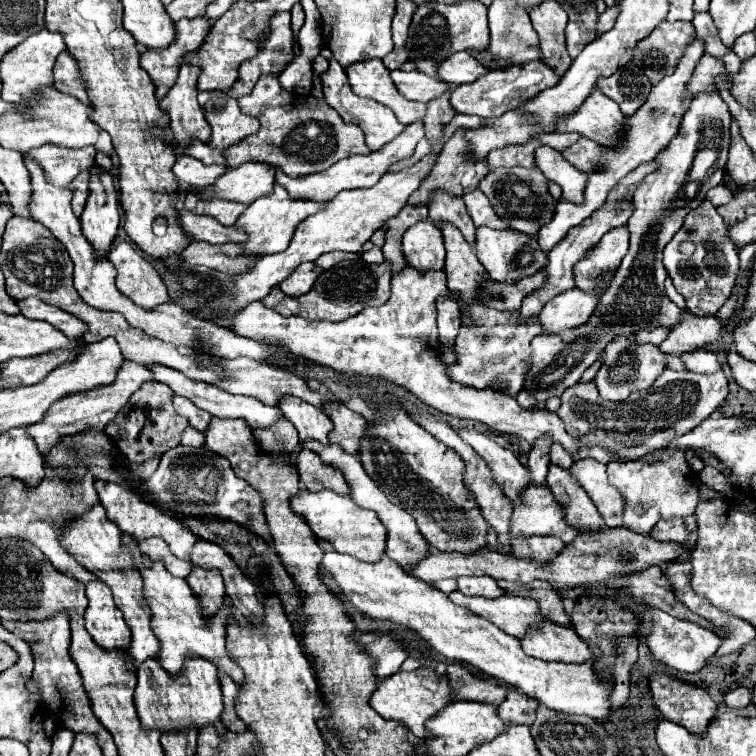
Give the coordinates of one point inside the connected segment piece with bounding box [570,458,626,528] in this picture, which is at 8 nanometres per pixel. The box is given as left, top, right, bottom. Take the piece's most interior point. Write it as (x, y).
(592, 475)

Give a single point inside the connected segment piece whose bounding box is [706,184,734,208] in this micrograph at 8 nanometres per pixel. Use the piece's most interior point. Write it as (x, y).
(721, 194)

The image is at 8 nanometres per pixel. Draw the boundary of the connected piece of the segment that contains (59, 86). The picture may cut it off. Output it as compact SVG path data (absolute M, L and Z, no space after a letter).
M66 50L58 56L54 66L54 88L88 104L86 88L82 84L82 78L78 76L78 64Z

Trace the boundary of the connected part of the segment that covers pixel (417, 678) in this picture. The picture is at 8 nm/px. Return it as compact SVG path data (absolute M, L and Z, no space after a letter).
M418 668L414 672L400 670L394 676L382 680L370 698L370 706L388 720L398 720L398 722L408 724L410 732L416 738L426 740L426 736L430 736L426 732L426 722L430 718L434 718L442 708L446 708L452 702L452 698L454 698L454 694L452 694L452 688L450 688L446 676L440 676L432 668Z

